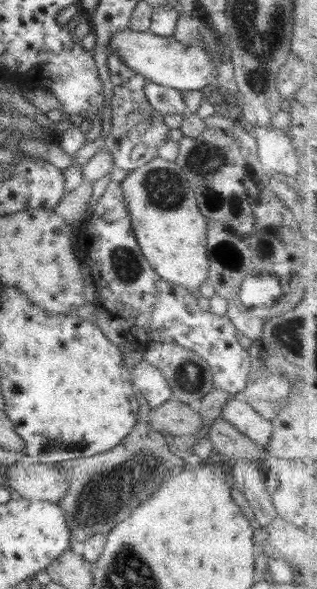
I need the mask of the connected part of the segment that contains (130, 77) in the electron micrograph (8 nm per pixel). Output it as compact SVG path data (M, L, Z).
M111 54L108 62L109 77L113 84L113 93L110 99L112 104L112 128L106 135L104 146L101 149L110 151L115 168L127 171L140 168L148 164L152 158L158 157L158 146L168 138L170 128L164 123L163 115L155 110L146 100L144 86L148 80L144 75L130 69L116 54Z

